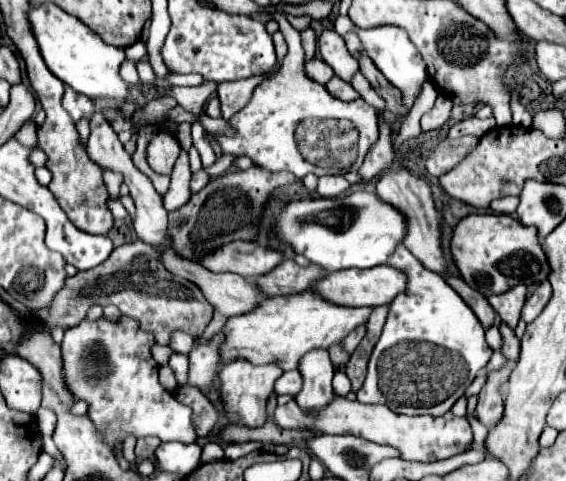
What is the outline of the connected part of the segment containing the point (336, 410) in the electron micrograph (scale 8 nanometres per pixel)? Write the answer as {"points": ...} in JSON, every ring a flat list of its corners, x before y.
{"points":[[344,397,334,399,320,415,312,417,298,409,296,401,290,401,286,405,278,405,274,413,268,415,268,421,276,423,278,427,286,429,304,429,312,427,322,433,332,435,356,435,380,445,390,445,398,449,400,459,406,461,420,461,420,463,434,463,440,459,454,457,472,445,472,429,466,417,454,417,450,411,442,417,422,415,422,417,410,417,410,415,398,415,390,411,386,405,364,405,358,401,348,401]]}

